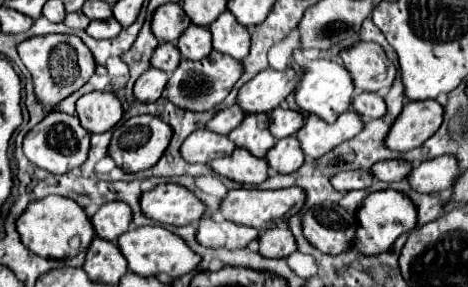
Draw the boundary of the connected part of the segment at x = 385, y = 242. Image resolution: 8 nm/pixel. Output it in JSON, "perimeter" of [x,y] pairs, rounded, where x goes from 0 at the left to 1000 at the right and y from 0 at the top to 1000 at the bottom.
{"perimeter":[[[840,659],[788,672],[776,693],[771,721],[763,728],[763,812],[750,840],[750,868],[763,868],[771,889],[810,889],[818,875],[831,875],[840,840],[853,819],[882,805],[887,784],[891,784],[891,728],[870,679]]]}

